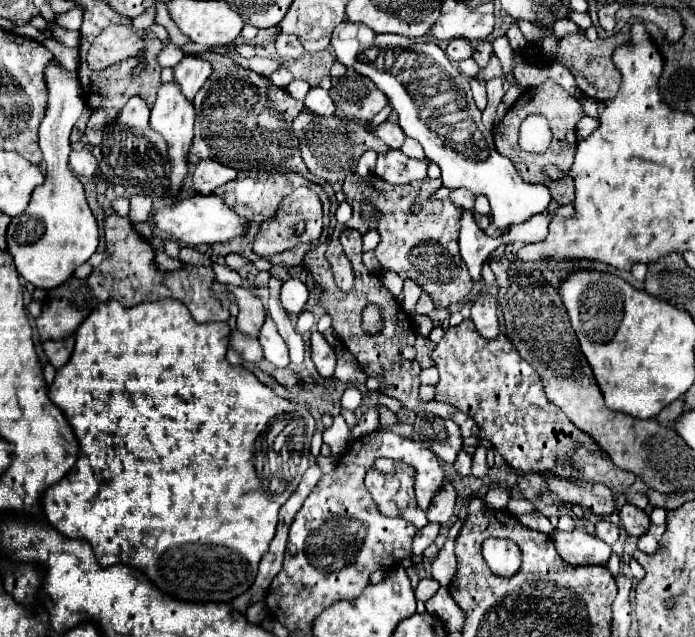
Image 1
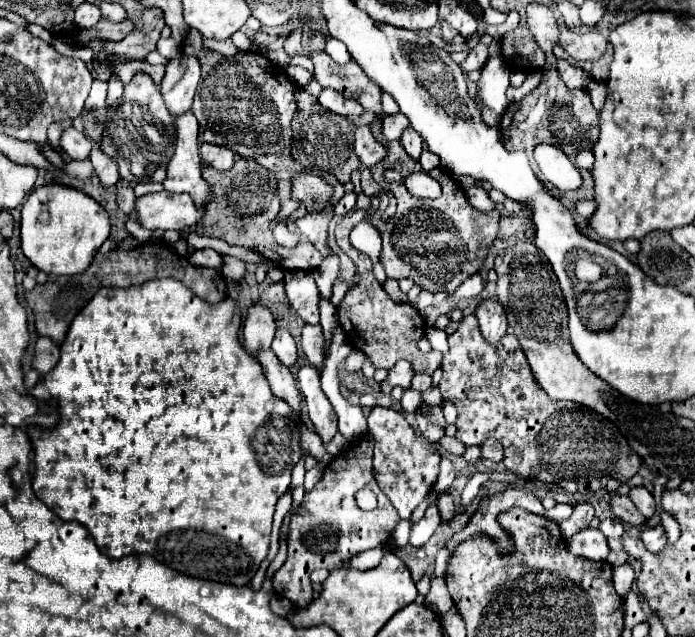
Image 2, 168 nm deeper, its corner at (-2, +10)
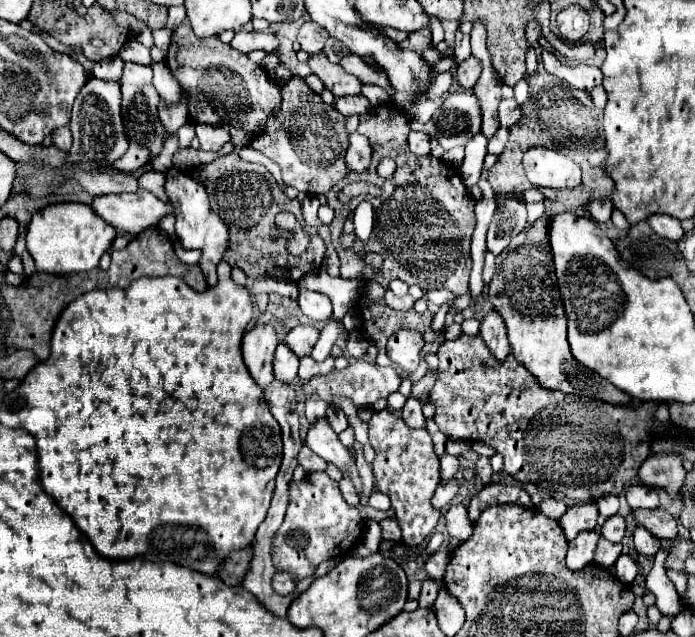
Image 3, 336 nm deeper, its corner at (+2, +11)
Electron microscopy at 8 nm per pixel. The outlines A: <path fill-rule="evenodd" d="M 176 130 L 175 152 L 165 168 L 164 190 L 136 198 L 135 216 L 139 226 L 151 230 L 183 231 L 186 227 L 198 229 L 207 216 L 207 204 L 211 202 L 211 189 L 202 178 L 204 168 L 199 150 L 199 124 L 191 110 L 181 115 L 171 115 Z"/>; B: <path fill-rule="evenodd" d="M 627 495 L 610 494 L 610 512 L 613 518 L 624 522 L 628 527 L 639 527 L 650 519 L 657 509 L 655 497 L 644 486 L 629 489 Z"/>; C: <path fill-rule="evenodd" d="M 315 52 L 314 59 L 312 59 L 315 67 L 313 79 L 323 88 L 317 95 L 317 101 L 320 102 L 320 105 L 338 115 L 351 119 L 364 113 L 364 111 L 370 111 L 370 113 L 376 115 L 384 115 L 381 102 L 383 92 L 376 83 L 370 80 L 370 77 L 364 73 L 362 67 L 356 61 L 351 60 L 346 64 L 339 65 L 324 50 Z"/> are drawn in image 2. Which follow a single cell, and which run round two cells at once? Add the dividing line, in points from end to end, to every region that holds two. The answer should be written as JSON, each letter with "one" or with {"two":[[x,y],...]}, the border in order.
{"A":{"two":[[164,190],[187,192],[199,204],[206,204]]},"B":{"two":[[627,495],[635,508],[646,520]]},"C":{"two":[[323,88],[331,87],[341,92],[346,97],[354,99],[365,110]]}}

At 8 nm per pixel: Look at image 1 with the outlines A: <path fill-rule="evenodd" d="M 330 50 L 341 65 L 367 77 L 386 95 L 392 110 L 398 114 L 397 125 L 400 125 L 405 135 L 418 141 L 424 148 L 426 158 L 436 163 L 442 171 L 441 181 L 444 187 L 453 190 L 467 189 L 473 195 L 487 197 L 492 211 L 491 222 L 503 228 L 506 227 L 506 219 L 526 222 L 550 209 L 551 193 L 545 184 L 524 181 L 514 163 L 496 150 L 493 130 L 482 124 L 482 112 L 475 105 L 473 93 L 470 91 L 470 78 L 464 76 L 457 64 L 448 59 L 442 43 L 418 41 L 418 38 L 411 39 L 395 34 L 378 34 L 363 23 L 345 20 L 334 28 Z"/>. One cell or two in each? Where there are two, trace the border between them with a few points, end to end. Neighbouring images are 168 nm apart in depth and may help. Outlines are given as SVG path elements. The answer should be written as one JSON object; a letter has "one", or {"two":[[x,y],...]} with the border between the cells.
{"A":"one"}

